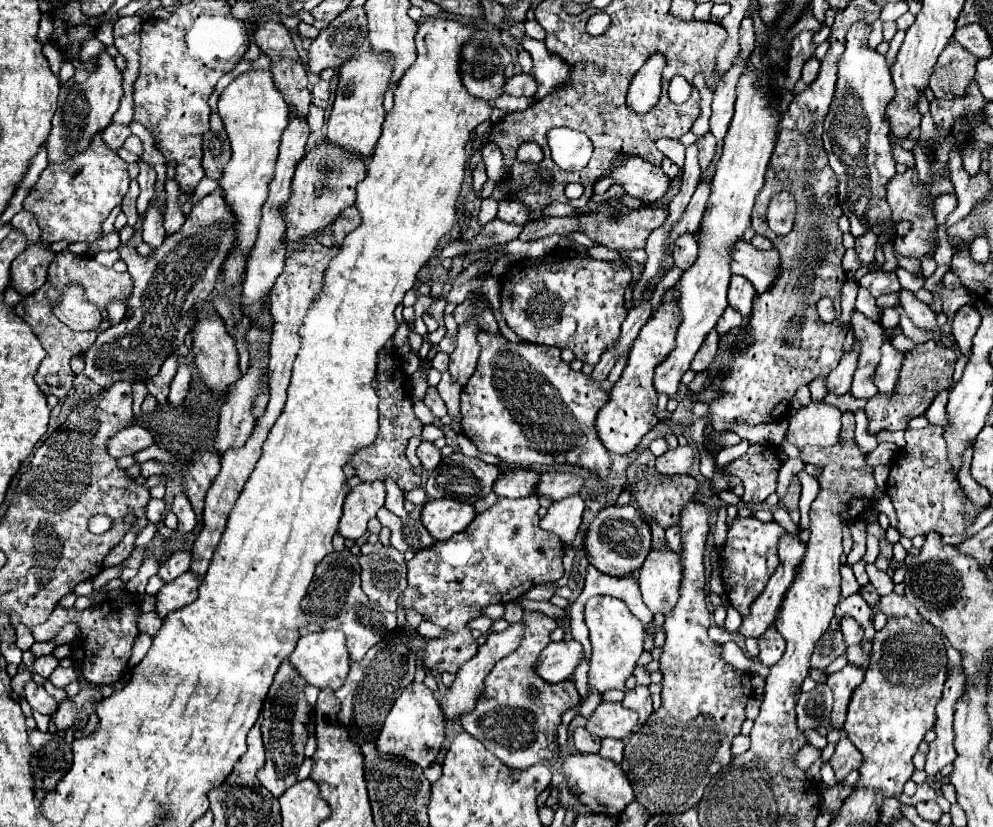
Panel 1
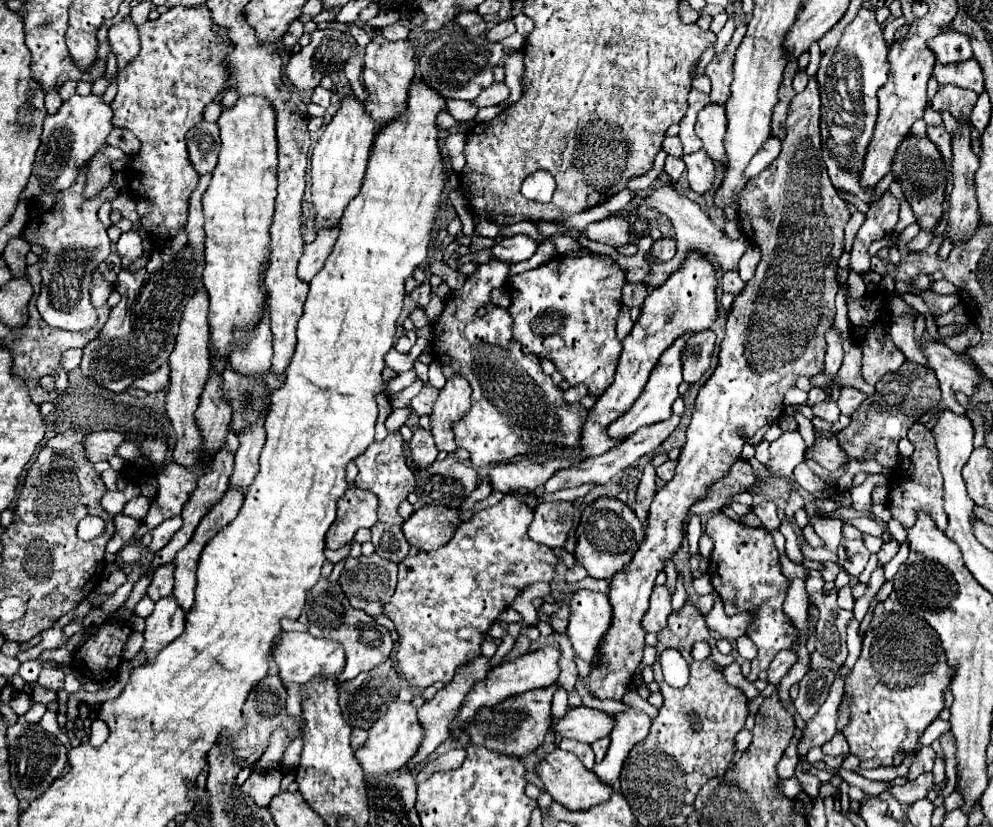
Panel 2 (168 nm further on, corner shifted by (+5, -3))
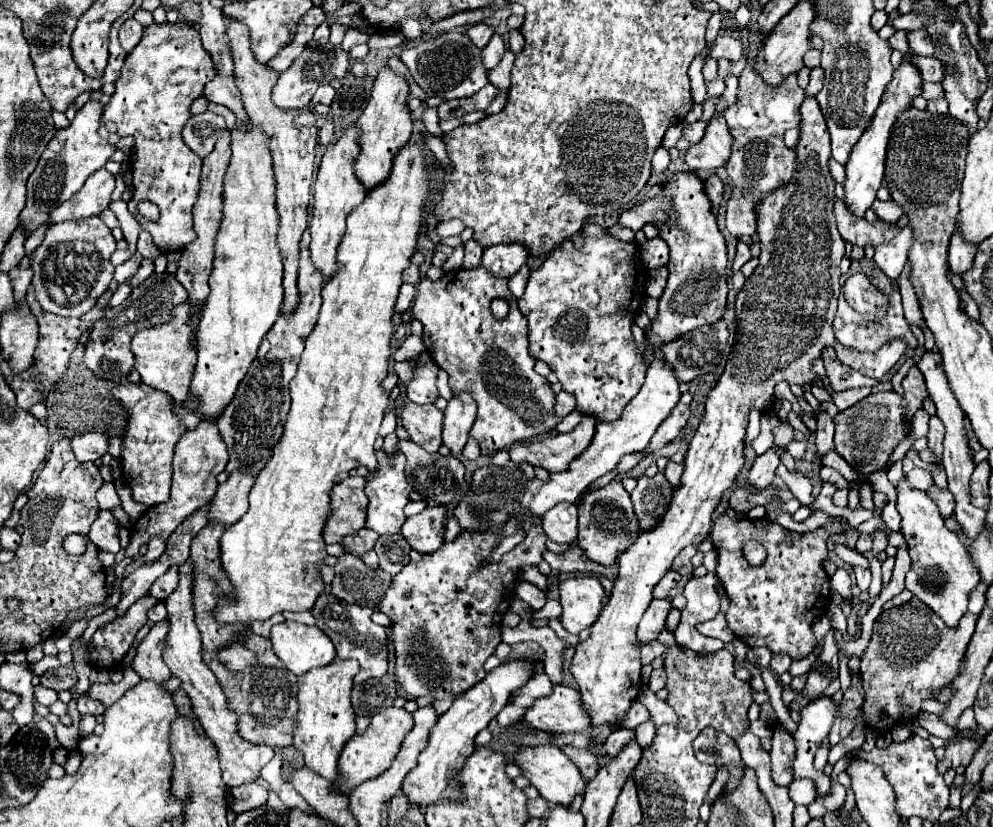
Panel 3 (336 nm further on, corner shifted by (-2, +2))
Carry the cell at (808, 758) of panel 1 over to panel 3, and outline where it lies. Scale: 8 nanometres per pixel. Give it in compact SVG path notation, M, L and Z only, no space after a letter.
M784 725L774 727L774 737L772 737L772 749L770 749L770 767L772 767L772 781L780 787L788 787L792 783L790 775L790 763L794 763L794 739L788 733Z

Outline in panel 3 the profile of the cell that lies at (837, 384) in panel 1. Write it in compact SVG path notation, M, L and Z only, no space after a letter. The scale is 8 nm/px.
M818 411L818 429L816 429L816 453L818 453L818 463L822 465L822 457L834 449L832 435L834 435L834 421L826 411Z

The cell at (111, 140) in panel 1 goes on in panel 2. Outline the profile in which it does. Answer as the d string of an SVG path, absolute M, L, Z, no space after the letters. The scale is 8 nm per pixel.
M99 150L91 162L89 162L89 174L87 174L87 194L85 196L95 196L95 192L99 192L99 188L107 186L109 180L113 176L111 170L111 160L105 156L103 150Z

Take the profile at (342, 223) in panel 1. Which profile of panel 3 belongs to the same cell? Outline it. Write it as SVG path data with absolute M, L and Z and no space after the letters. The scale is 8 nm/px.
M308 249L300 251L298 291L300 291L298 307L292 313L282 313L266 335L268 341L272 343L270 351L266 353L266 359L256 359L256 365L250 367L250 371L238 385L234 401L230 403L230 407L226 407L226 411L218 419L218 431L230 453L230 461L226 465L228 473L244 467L256 477L268 465L272 449L282 437L286 415L290 411L288 383L296 375L298 359L304 351L304 341L312 333L322 305L322 297L320 297L322 275L318 275L316 267L310 263Z

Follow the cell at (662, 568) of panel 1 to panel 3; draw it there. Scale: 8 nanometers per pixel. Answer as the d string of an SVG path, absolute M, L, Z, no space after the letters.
M654 599L648 605L648 609L644 611L642 621L638 623L638 631L636 631L636 637L638 637L640 645L646 645L646 643L658 639L660 631L664 629L668 611L670 611L670 601L668 599Z

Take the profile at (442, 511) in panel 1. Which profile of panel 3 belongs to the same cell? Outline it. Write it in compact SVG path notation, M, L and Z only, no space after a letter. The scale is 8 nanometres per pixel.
M428 507L426 511L408 517L402 525L402 535L418 553L432 553L444 543L444 527L446 527L446 509Z

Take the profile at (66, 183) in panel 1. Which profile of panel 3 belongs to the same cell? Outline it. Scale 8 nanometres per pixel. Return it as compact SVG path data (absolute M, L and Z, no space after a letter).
M98 217L86 219L84 223L56 223L50 227L42 245L30 259L30 269L34 271L32 285L42 309L60 317L82 317L88 313L112 281L114 265L110 263L110 255L114 251L116 241Z

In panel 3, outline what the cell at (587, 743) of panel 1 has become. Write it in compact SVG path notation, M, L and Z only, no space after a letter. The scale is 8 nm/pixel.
M564 747L562 751L580 769L580 773L582 773L582 777L584 777L586 783L590 779L594 779L596 765L598 765L598 757L594 753L590 753L588 749L574 749L574 747Z

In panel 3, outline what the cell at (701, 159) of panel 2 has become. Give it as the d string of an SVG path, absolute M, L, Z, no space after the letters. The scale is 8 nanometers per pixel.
M712 175L712 177L706 179L706 195L710 197L710 201L712 201L714 207L720 205L722 191L724 191L724 187L722 187L722 181L718 179L718 175Z

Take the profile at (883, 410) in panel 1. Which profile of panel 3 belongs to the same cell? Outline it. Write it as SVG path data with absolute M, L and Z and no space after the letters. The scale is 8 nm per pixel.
M910 367L908 375L902 381L902 387L904 395L898 395L896 391L872 393L866 399L862 399L862 403L848 407L846 411L840 411L834 417L836 451L862 475L870 475L874 471L884 469L888 455L910 433L914 413L922 407L922 401L928 397L924 375L918 367Z

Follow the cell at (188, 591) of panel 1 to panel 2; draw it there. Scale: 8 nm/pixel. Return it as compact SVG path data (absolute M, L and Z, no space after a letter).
M173 594L155 602L155 610L145 618L145 660L151 660L159 648L175 640L185 628L185 612Z

